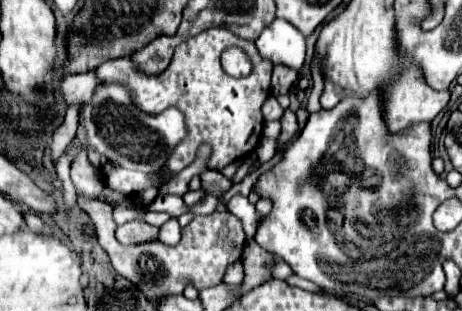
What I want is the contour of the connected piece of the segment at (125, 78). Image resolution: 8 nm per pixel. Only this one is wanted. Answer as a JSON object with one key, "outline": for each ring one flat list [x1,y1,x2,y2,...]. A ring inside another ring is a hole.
{"outline":[[210,28,182,42,182,46,178,46,176,54,172,56,170,66,158,76,142,74,130,58,108,60,96,68,98,84,120,82,122,86,128,86,132,102,136,102,136,106,140,106,144,114,160,114,168,106,176,106,184,114,184,122,188,122,188,138,180,142,180,146,176,146,168,162,160,168,160,174,168,172,172,176,176,176,196,160,196,152,202,144,212,146,212,154,206,162,206,168,210,170,222,170,226,164,244,158,258,146,264,126,260,108,270,94,270,74,272,62,260,58,252,42,234,36,226,28],[230,46,238,46,248,54,252,72,246,78,232,78,222,70,220,54]]}

